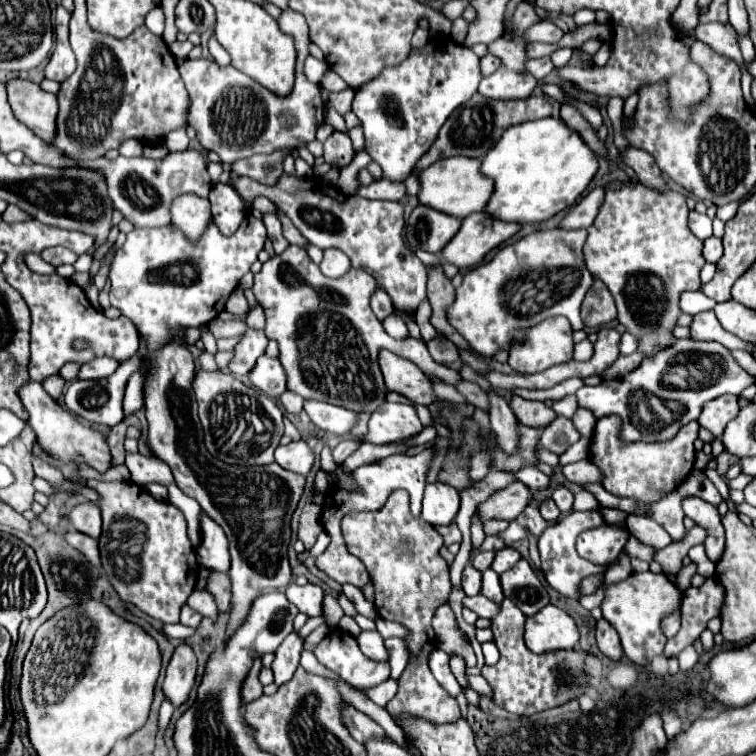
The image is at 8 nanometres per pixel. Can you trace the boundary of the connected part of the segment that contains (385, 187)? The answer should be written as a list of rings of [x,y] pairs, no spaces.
[[[383,177],[377,183],[361,186],[356,194],[367,199],[395,199],[395,201],[401,201],[407,195],[407,189],[405,189],[403,181],[401,183],[391,183],[389,179]]]

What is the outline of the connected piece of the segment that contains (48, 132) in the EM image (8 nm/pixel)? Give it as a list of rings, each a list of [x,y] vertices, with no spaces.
[[[23,79],[7,81],[7,95],[17,119],[43,141],[51,143],[57,131],[57,95],[45,93],[37,83]]]

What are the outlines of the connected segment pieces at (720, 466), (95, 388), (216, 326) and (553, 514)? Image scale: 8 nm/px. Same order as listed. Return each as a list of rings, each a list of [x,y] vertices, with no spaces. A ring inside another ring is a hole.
[[[721,453],[719,457],[717,457],[717,473],[726,480],[726,473],[729,471],[729,467],[731,465],[735,465],[737,461],[731,457],[731,455],[727,455],[727,453]]]
[[[139,355],[123,361],[119,365],[119,369],[107,377],[107,379],[97,379],[97,381],[73,381],[69,383],[67,391],[65,391],[65,405],[71,413],[77,413],[79,417],[83,417],[85,421],[89,423],[95,423],[95,425],[103,425],[103,427],[115,427],[117,423],[121,423],[125,419],[125,413],[123,413],[123,407],[121,407],[121,401],[123,401],[123,391],[125,391],[125,383],[129,379],[131,373],[135,373],[141,365],[141,359]]]
[[[219,318],[213,319],[209,325],[211,325],[211,333],[215,335],[215,339],[219,339],[219,337],[237,337],[237,333],[247,329],[247,325],[243,321],[222,321]]]
[[[545,499],[545,501],[539,505],[539,513],[541,513],[541,517],[543,517],[545,521],[555,521],[561,511],[557,509],[557,505],[555,505],[551,499]]]

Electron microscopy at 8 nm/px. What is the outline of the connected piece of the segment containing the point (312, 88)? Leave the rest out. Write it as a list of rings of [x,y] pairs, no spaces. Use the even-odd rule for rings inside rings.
[[[285,9],[277,23],[281,31],[293,35],[297,47],[297,79],[289,97],[277,97],[271,91],[265,91],[259,83],[231,65],[219,67],[215,61],[207,59],[187,59],[179,65],[179,73],[193,101],[189,125],[197,129],[197,139],[201,145],[215,151],[223,163],[235,163],[257,153],[273,153],[275,149],[303,147],[315,139],[315,131],[323,123],[325,103],[321,99],[321,87],[307,81],[303,73],[303,61],[309,55],[309,29],[305,17]]]

